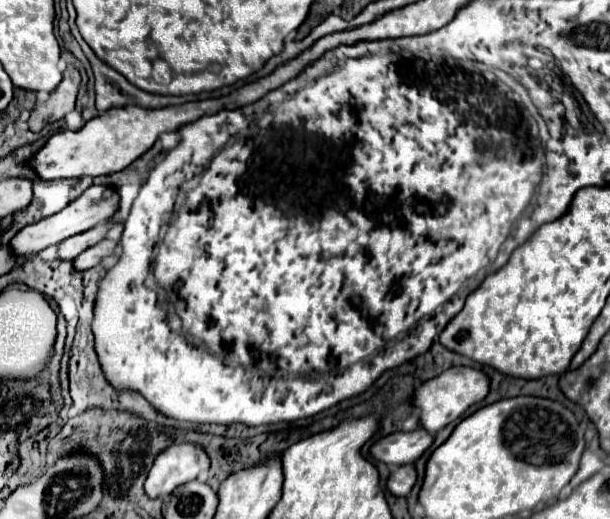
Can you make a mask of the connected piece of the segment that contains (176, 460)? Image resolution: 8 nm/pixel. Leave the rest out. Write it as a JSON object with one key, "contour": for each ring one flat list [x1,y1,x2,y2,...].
{"contour":[[173,444,165,452,161,452,159,458,155,458,155,464,153,464,153,468,151,468,151,472,149,472,147,480,145,480,145,494,151,500,167,496,179,484,191,482,191,480,199,478,199,474,205,472,205,470,209,470,209,458,207,458,207,454,199,446,193,446,193,444]]}

